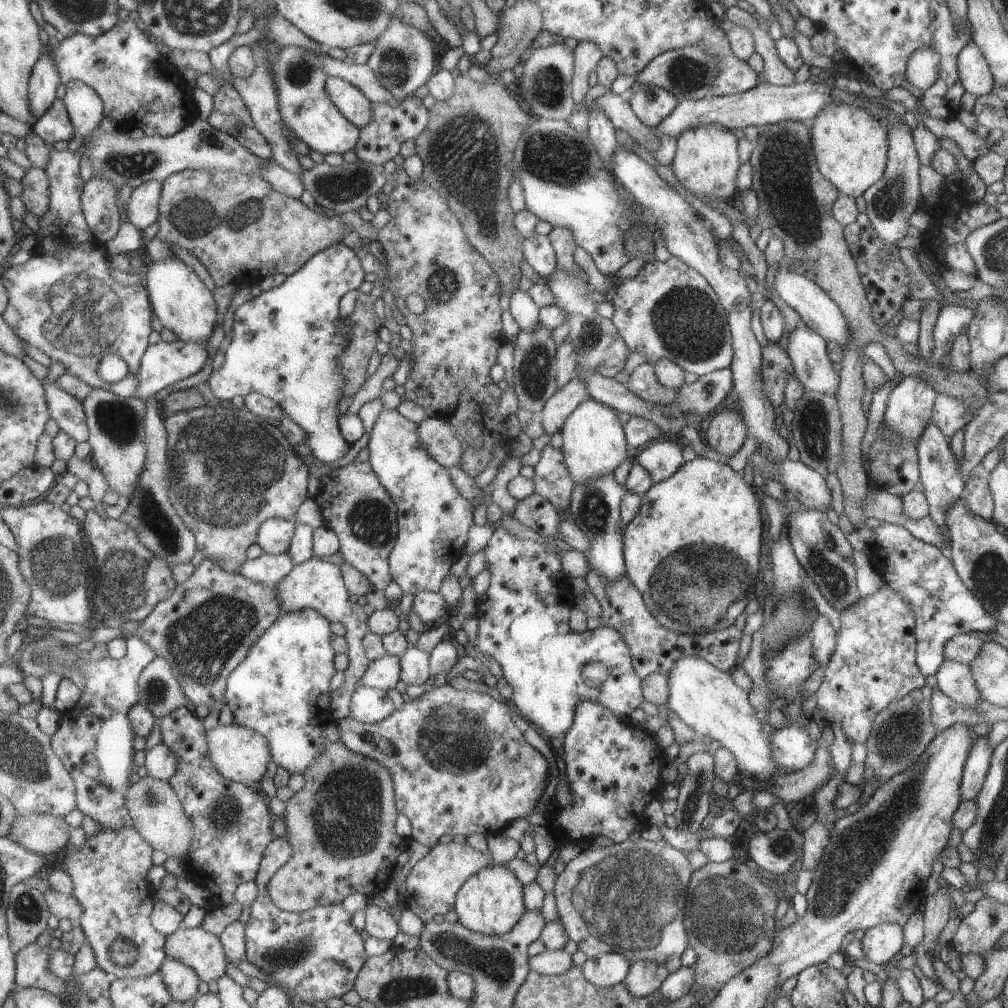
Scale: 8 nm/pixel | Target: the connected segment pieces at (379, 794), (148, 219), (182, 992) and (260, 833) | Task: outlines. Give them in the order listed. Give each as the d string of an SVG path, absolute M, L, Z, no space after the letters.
M341 741L329 743L325 749L318 755L313 764L304 770L305 784L299 792L293 793L292 796L285 803L285 812L282 819L285 821L286 831L285 839L292 848L292 856L287 859L287 862L280 866L273 876L268 880L267 892L272 900L272 903L282 911L290 913L300 913L319 905L341 904L343 898L348 894L360 892L365 894L366 897L373 894L379 894L385 888L385 885L392 878L395 863L395 858L400 853L398 850L402 838L396 833L394 827L394 820L398 815L394 803L394 788L392 785L391 776L389 771L384 769L380 764L377 764L372 758L358 755L351 752Z
M147 181L145 186L134 189L130 199L123 204L129 221L142 231L157 222L161 216L162 185L161 181Z
M167 958L160 971L163 973L165 984L175 1001L186 1003L196 1000L199 977L193 967L184 962Z
M191 705L180 706L163 718L160 722L160 732L163 742L167 743L167 746L178 756L179 768L170 781L194 824L194 843L187 862L191 880L197 881L199 886L209 890L211 899L207 909L213 911L216 906L220 908L231 904L235 900L236 888L241 883L256 878L263 849L273 838L271 824L274 816L268 808L267 799L261 794L249 790L247 786L243 786L243 783L229 780L216 769L209 756L206 730L203 729L202 720L195 715Z

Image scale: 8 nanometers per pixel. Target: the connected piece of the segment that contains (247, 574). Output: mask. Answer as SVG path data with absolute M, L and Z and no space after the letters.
M262 552L255 559L245 559L235 573L253 582L277 585L288 576L293 567L286 552L280 555L268 555Z

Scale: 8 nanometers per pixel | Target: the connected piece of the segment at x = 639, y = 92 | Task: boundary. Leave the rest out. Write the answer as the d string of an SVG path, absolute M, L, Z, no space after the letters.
M635 83L626 95L627 104L632 108L635 116L648 127L653 128L661 122L679 100L664 88L649 83Z

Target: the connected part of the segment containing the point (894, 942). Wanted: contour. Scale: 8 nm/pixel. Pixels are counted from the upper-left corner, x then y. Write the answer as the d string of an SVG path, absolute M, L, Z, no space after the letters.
M895 923L873 925L860 939L864 958L880 965L889 962L902 944L902 927Z

